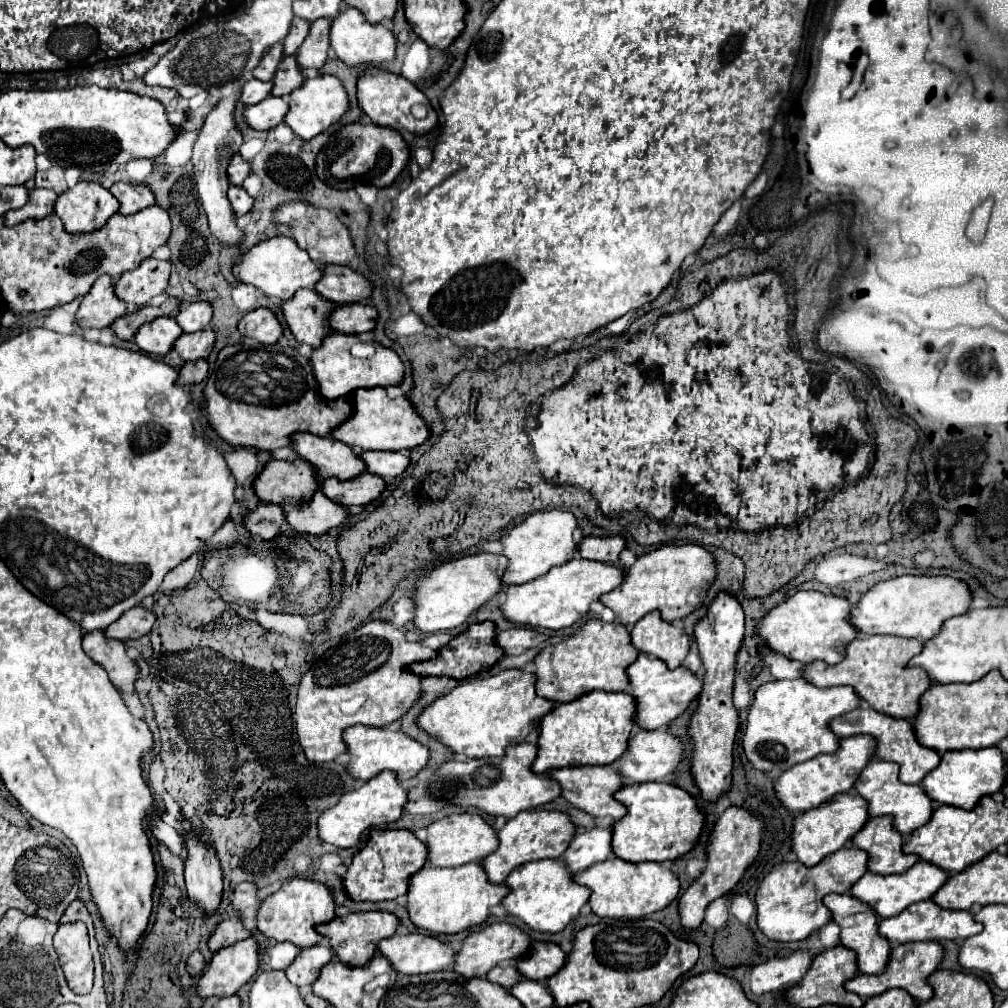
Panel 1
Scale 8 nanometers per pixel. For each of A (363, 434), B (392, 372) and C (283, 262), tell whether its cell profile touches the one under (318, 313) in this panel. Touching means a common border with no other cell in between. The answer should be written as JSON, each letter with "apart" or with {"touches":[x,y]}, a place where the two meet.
{"A":"apart","B":{"touches":[323,340]},"C":{"touches":[297,291]}}

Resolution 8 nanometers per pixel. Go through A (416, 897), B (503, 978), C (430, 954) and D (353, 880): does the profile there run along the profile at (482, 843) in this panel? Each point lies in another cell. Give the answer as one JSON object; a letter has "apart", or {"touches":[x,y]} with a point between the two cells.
{"A":{"touches":[453,867]},"B":"apart","C":"apart","D":{"touches":[427,851]}}

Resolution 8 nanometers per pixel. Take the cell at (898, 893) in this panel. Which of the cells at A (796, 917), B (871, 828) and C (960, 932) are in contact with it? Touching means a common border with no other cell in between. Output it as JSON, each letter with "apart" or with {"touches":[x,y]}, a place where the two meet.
{"A":{"touches":[857,880]},"B":{"touches":[894,873]},"C":{"touches":[905,908]}}

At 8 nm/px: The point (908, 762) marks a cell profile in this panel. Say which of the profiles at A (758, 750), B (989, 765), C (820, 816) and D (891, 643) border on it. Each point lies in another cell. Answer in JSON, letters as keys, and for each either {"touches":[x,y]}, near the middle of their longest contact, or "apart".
{"A":{"touches":[839,716]},"B":{"touches":[932,769]},"C":"apart","D":{"touches":[886,713]}}

